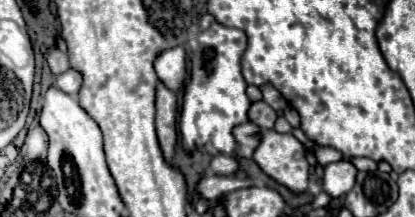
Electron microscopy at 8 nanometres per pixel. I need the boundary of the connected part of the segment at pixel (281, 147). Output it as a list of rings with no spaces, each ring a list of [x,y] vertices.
[[[262,130],[262,142],[254,150],[254,162],[276,182],[292,192],[306,192],[310,164],[304,146],[292,134]]]

